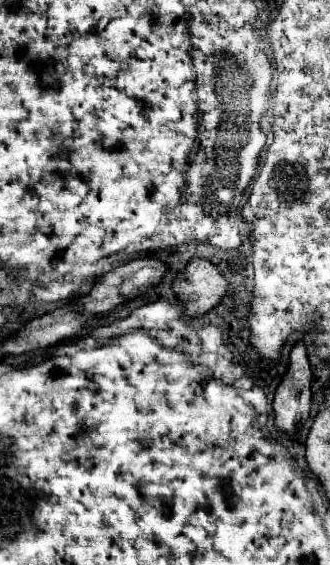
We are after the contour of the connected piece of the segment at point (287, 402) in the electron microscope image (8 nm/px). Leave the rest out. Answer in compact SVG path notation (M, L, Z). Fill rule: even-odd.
M297 341L289 353L289 367L275 391L275 421L277 427L293 433L299 423L309 417L311 407L311 365L303 341Z

